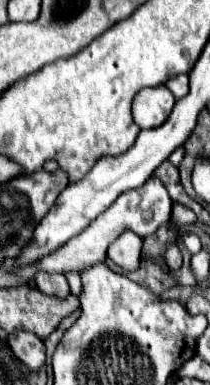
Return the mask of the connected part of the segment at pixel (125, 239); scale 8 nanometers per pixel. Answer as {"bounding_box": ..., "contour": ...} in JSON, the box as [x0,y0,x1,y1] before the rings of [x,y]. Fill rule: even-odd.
{"bounding_box":[107,231,143,271],"contour":[[[125,231],[115,243],[109,245],[107,257],[123,271],[135,271],[141,263],[141,245],[143,241],[139,235]]]}

